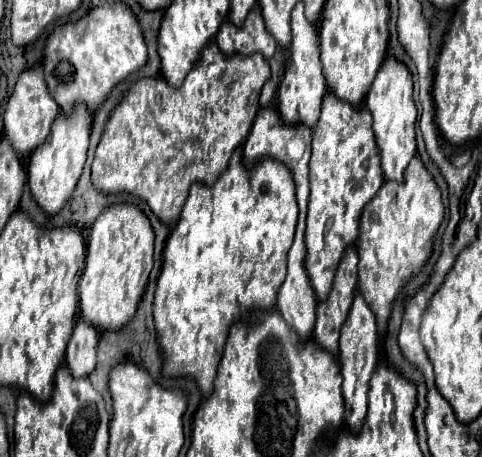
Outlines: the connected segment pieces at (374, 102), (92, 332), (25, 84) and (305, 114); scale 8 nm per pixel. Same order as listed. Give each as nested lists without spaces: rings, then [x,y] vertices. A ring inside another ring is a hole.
[[[386,58],[380,72],[376,74],[376,80],[368,92],[366,106],[374,118],[374,134],[376,134],[376,146],[380,150],[380,166],[386,180],[402,184],[404,172],[410,164],[410,160],[416,156],[416,138],[414,138],[414,122],[416,122],[416,106],[412,100],[412,76],[408,68],[394,60]]]
[[[78,320],[66,350],[66,364],[72,376],[88,376],[96,364],[96,346],[100,334],[96,328],[90,328],[86,322]]]
[[[34,66],[30,70],[24,70],[16,82],[16,88],[14,88],[8,104],[6,104],[4,136],[10,140],[10,144],[14,146],[14,150],[20,156],[26,156],[46,140],[46,136],[50,134],[52,122],[56,120],[58,114],[60,114],[60,108],[46,88],[42,66]]]
[[[302,2],[296,4],[292,10],[292,46],[288,56],[288,68],[284,72],[282,84],[278,88],[278,110],[286,124],[306,124],[308,128],[314,128],[318,124],[322,100],[328,92],[322,64],[320,64],[320,46],[318,46],[318,32],[314,24],[310,24],[304,16]]]

